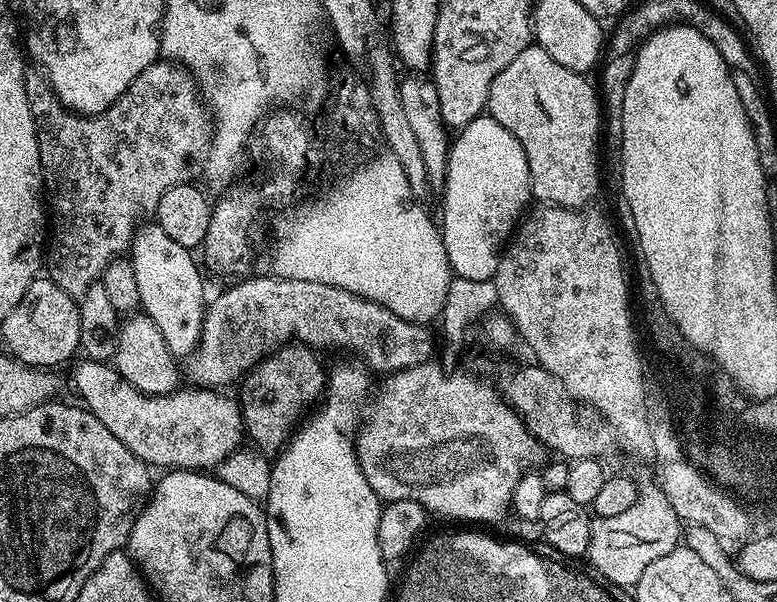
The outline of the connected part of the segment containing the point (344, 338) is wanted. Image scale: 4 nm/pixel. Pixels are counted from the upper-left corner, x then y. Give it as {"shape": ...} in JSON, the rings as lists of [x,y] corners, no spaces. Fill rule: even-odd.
{"shape":[[[257,274],[249,275],[247,278],[241,279],[233,288],[228,288],[212,305],[207,305],[206,311],[203,313],[200,321],[200,341],[196,344],[196,349],[192,351],[192,355],[187,357],[186,364],[188,364],[188,372],[186,368],[186,376],[188,376],[193,385],[201,388],[210,388],[213,390],[224,390],[227,384],[235,385],[237,382],[244,379],[248,372],[254,365],[259,364],[261,360],[272,355],[277,348],[284,344],[299,342],[307,344],[313,350],[321,350],[320,348],[341,348],[344,352],[353,352],[356,356],[361,356],[363,363],[369,369],[375,370],[377,368],[380,374],[391,374],[394,372],[401,372],[404,368],[413,368],[419,364],[429,363],[433,359],[432,356],[432,332],[431,327],[425,326],[423,323],[407,320],[406,318],[398,318],[398,314],[394,314],[390,310],[386,310],[386,306],[382,306],[378,302],[370,302],[366,298],[362,298],[358,294],[354,294],[350,290],[342,290],[338,286],[326,286],[322,282],[306,282],[305,280],[291,280],[285,276],[277,276],[275,274],[267,274],[268,276],[256,276]]]}

